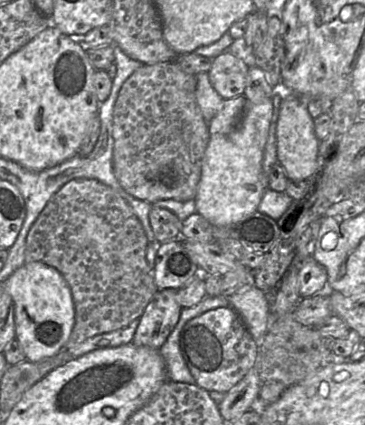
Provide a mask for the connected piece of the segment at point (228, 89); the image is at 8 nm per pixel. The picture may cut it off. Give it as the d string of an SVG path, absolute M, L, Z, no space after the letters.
M223 52L213 58L208 71L209 80L224 99L243 95L247 85L249 66L229 52Z

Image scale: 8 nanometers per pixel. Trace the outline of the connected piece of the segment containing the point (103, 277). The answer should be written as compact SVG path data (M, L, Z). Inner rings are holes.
M73 179L50 198L28 232L25 262L42 262L56 268L71 289L75 323L63 350L72 349L92 336L115 331L140 318L158 290L153 268L146 260L148 242L140 221L127 202L111 187L96 179Z

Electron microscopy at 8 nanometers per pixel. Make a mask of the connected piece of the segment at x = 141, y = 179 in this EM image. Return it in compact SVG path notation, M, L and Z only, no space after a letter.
M177 60L165 61L156 64L143 64L135 70L123 83L113 110L113 171L122 188L135 198L153 203L162 199L180 201L194 200L201 178L202 163L206 148L210 141L208 123L203 118L195 99L196 77L182 70Z

